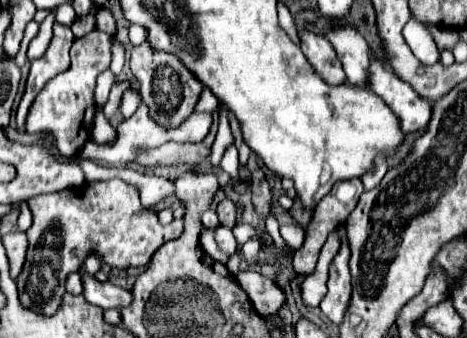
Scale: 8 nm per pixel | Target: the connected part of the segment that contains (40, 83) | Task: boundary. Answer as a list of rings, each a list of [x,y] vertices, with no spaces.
[[[54,22],[54,36],[50,40],[48,50],[40,58],[30,62],[32,66],[30,66],[30,76],[26,80],[26,92],[24,92],[24,96],[20,100],[20,106],[16,110],[18,130],[24,128],[28,108],[34,102],[34,98],[38,96],[38,92],[44,88],[44,84],[70,66],[68,52],[70,52],[72,42],[74,42],[74,36],[72,36],[70,28]]]

